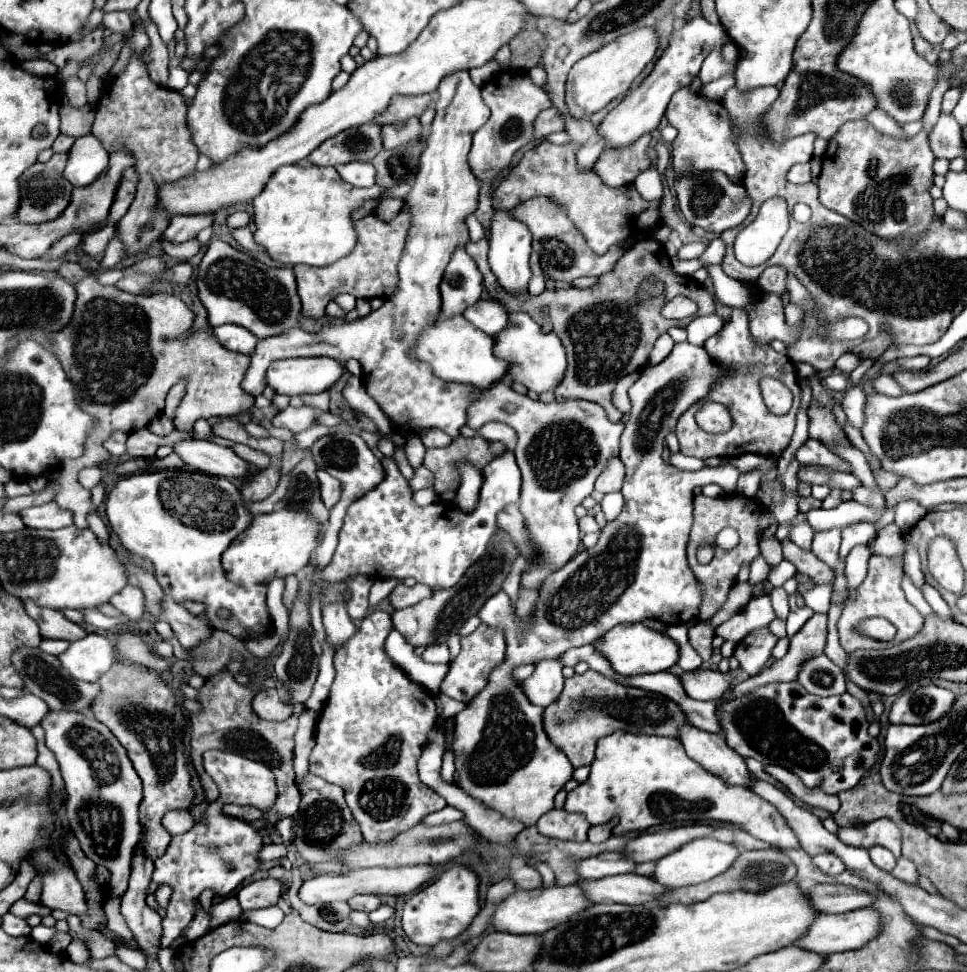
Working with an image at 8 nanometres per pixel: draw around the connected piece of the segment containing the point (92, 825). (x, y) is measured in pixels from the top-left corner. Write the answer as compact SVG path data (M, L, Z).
M48 711L40 725L46 733L46 747L54 751L66 783L66 815L70 829L78 837L86 857L110 871L108 895L122 896L128 887L131 861L142 831L138 821L142 779L132 767L126 749L94 715L80 711Z

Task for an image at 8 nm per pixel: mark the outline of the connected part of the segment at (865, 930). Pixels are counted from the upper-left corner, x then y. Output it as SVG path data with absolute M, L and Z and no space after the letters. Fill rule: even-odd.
M866 907L866 909L842 913L842 915L818 915L810 931L802 939L798 939L796 945L802 949L822 951L824 955L830 955L838 951L850 951L850 949L864 947L866 943L870 943L870 939L874 939L874 935L880 935L880 933L882 933L882 919L878 919L878 911L874 911L872 907Z

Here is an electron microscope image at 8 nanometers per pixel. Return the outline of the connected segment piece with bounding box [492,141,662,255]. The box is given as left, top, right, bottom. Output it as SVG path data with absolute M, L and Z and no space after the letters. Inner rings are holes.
M548 141L538 143L534 149L526 151L520 163L510 169L508 177L494 189L492 201L494 209L514 209L518 203L524 203L532 197L552 197L568 211L568 217L576 225L576 229L586 237L592 251L604 255L614 243L626 241L634 229L648 229L650 231L662 223L660 215L660 199L650 201L650 221L642 217L648 211L648 201L640 197L634 183L622 187L606 187L594 169L580 171L576 165L576 151L580 145L554 145Z

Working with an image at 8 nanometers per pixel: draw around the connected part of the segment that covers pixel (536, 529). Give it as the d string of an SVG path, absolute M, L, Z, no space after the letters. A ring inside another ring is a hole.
M504 381L482 389L470 405L468 427L480 429L488 421L506 423L518 435L514 455L522 471L520 511L526 519L526 533L538 551L538 563L526 567L522 585L536 589L552 571L558 571L576 555L580 531L574 507L594 491L594 481L604 471L604 463L618 455L624 423L608 421L598 403L582 399L542 403L512 391Z

